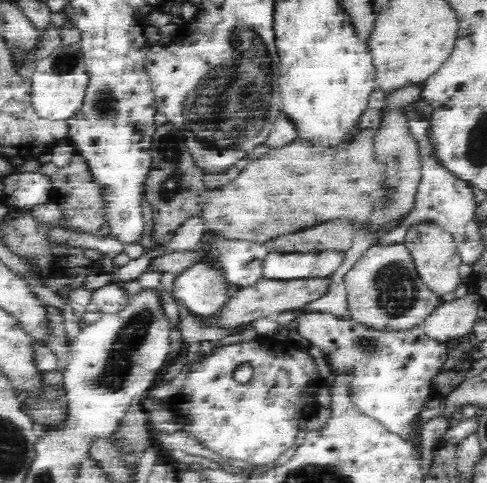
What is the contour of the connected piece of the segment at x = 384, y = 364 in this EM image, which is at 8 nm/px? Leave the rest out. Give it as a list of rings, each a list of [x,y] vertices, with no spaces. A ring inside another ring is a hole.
[[[306,312],[295,318],[297,329],[294,338],[305,338],[324,352],[331,373],[341,368],[355,368],[355,378],[350,386],[357,408],[367,416],[380,421],[389,432],[419,444],[419,431],[413,430],[424,405],[436,394],[431,392],[432,379],[442,370],[448,357],[446,343],[431,340],[424,327],[401,332],[378,332],[352,320],[346,321],[329,313]],[[411,433],[411,436],[409,434]]]

